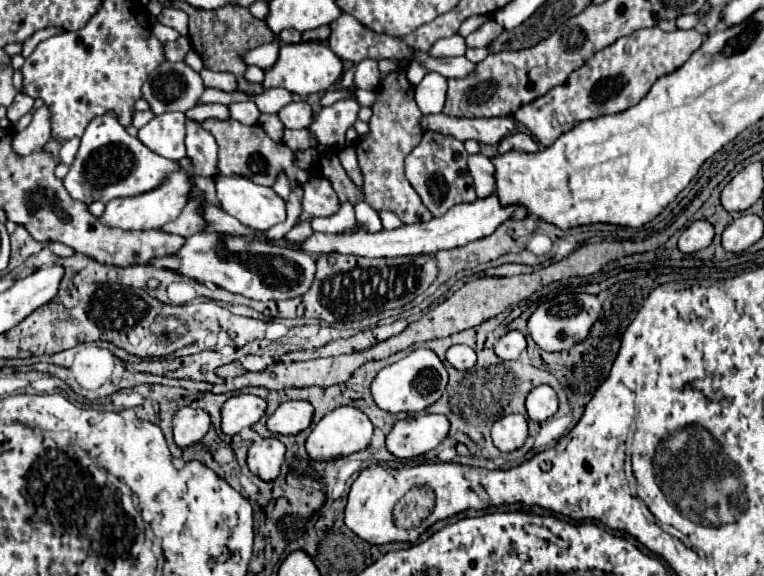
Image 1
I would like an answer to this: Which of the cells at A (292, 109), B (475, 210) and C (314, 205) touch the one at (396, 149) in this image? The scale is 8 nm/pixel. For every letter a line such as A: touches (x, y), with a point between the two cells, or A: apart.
A: apart
B: touches (418, 222)
C: touches (332, 186)

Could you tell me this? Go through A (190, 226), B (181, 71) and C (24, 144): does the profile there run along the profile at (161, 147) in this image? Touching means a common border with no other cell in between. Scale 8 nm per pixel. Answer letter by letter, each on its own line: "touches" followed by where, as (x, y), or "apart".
A: apart
B: touches (169, 111)
C: apart

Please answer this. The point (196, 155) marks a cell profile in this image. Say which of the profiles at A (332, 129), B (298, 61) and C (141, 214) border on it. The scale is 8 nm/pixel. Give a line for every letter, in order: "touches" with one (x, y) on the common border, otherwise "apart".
A: apart
B: apart
C: touches (192, 164)

